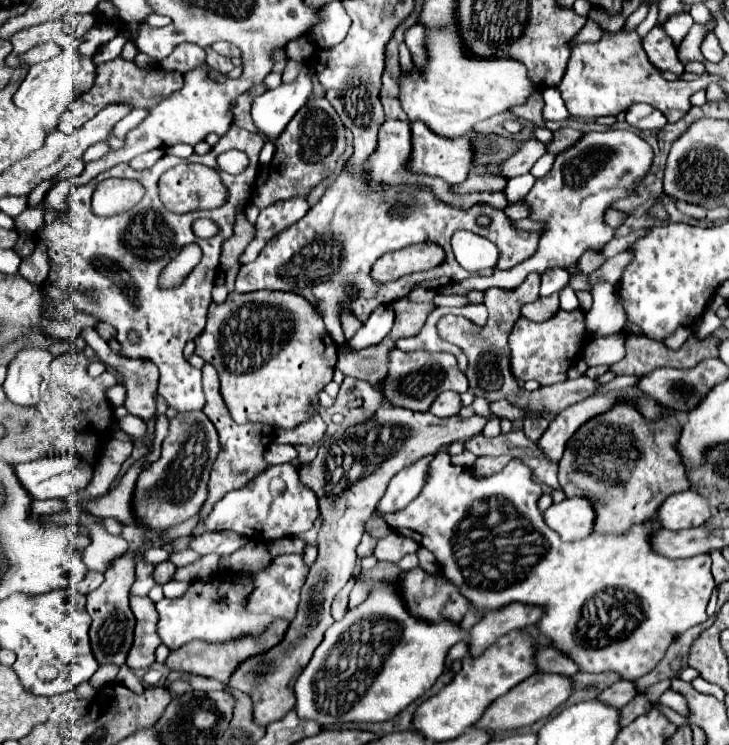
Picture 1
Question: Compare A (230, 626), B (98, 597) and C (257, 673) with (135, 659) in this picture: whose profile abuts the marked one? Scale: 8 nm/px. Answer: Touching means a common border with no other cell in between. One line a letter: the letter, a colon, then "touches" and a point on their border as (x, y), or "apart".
A: touches (157, 623)
B: touches (134, 627)
C: apart

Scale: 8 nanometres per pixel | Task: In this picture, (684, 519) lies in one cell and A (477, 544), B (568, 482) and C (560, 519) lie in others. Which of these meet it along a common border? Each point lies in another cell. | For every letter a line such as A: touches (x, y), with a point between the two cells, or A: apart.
A: touches (659, 521)
B: touches (669, 497)
C: apart

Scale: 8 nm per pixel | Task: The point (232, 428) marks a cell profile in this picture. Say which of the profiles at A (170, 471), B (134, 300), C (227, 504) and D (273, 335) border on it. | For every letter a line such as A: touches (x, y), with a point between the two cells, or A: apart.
A: touches (216, 456)
B: touches (203, 389)
C: touches (234, 490)
D: touches (226, 404)

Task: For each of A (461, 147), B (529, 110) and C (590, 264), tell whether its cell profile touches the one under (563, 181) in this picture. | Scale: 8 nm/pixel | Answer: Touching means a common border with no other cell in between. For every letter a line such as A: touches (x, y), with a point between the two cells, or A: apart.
A: apart
B: apart
C: touches (584, 252)

